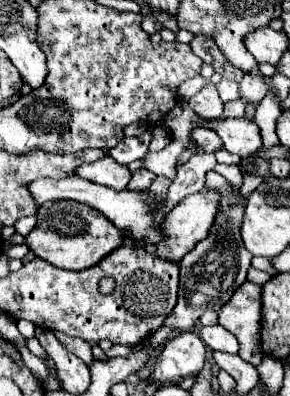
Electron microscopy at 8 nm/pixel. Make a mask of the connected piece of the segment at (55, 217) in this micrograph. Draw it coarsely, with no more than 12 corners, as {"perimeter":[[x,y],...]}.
{"perimeter":[[44,202],[26,236],[64,270],[98,264],[124,236],[98,210]]}

